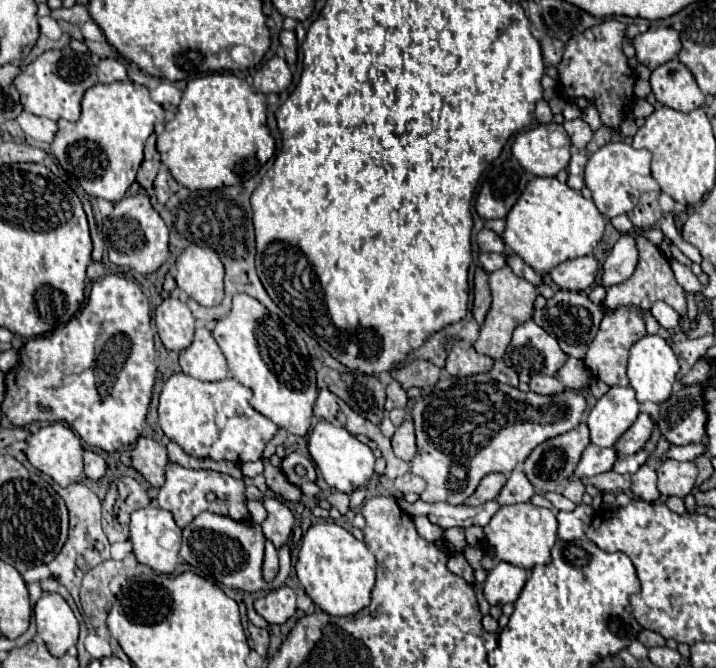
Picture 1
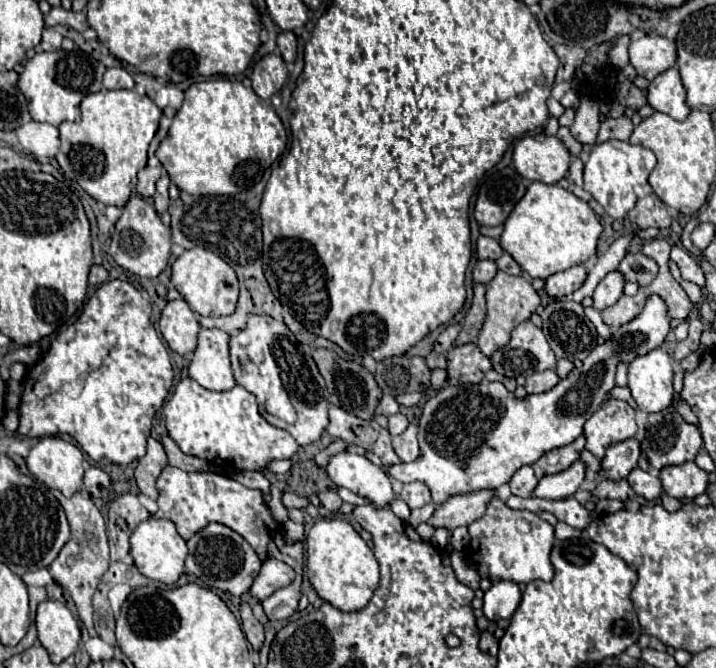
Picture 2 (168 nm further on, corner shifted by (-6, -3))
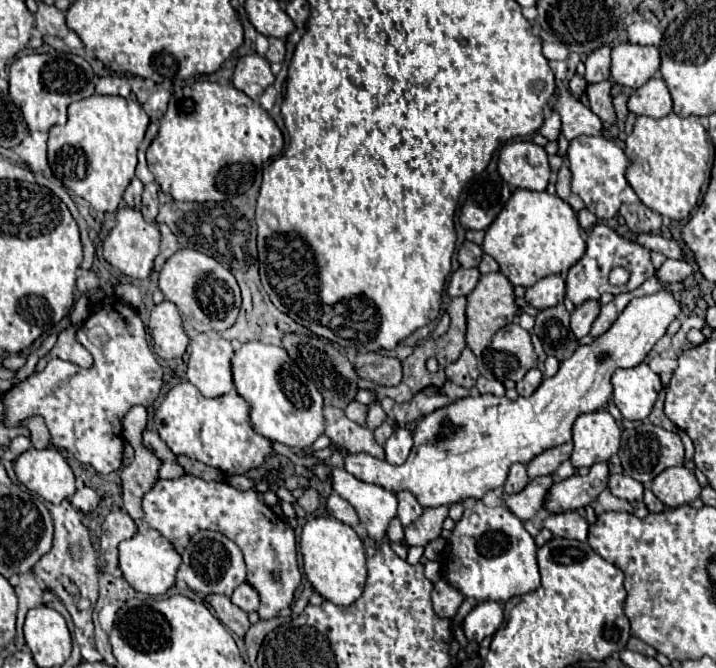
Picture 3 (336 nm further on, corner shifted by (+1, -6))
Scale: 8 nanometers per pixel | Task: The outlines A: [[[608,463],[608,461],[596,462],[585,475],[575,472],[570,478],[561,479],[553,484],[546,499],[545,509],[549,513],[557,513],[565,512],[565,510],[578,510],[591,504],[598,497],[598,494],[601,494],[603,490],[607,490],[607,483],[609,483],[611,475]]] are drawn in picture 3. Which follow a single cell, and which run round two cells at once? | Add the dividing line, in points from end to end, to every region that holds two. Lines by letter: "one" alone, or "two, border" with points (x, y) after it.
A: one

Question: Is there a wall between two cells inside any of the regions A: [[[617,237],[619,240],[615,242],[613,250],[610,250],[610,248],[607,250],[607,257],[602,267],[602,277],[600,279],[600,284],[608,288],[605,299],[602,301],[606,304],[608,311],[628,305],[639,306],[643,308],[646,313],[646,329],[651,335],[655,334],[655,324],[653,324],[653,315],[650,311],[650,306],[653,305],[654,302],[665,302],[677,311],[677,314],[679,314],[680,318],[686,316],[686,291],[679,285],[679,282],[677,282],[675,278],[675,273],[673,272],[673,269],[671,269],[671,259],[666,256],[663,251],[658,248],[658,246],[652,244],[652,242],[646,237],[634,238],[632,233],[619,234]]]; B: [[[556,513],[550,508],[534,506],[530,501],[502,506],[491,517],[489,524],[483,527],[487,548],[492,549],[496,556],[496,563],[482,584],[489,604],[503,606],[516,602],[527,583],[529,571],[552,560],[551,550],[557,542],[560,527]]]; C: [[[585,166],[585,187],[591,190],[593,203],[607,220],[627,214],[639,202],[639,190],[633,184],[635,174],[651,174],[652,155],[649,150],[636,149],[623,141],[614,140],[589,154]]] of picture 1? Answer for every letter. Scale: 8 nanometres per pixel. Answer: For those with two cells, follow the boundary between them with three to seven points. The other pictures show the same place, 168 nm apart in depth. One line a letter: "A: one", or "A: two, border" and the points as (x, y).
A: two, border (636, 238), (638, 262), (634, 271), (623, 281), (607, 287)
B: two, border (496, 561), (508, 561), (524, 567), (528, 571)
C: one

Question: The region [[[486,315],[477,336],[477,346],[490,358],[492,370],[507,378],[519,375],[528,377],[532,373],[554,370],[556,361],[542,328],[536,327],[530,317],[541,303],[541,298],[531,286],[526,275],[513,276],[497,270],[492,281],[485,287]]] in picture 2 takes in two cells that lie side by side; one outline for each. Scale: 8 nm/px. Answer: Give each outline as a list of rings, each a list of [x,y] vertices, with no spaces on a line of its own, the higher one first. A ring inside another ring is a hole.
[[[497,270],[492,281],[485,287],[486,315],[482,329],[477,336],[477,346],[488,358],[505,347],[509,343],[511,331],[519,323],[530,319],[531,314],[536,311],[541,303],[541,298],[531,286],[530,279],[526,275],[513,276]]]
[[[531,320],[517,324],[511,331],[510,341],[505,347],[494,351],[490,357],[492,370],[507,378],[519,375],[528,377],[532,373],[554,370],[556,361],[542,328]]]

